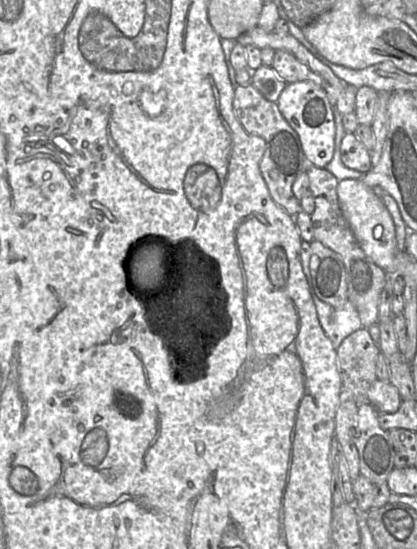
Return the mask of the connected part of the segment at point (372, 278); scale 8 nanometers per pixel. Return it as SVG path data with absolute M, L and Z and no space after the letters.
M312 167L308 172L309 190L316 198L315 209L310 215L314 227L314 240L340 255L348 279L348 300L359 312L362 328L378 323L379 303L387 281L387 273L376 265L362 250L340 209L337 187L339 180L326 168Z

